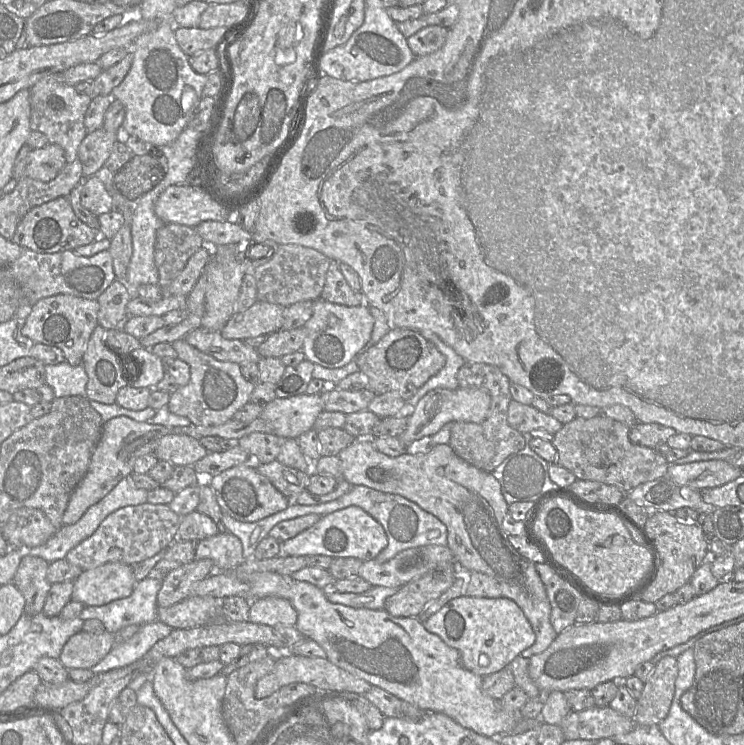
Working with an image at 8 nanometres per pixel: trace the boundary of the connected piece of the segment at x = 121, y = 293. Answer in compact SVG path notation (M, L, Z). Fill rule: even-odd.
M113 281L97 299L99 325L106 330L122 328L127 319L127 304L132 298L132 290L125 281Z

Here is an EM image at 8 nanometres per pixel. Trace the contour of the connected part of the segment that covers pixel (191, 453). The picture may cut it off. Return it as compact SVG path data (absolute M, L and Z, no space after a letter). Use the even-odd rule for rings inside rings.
M185 434L163 436L154 451L158 460L170 462L173 466L192 466L204 458L208 451L199 439Z

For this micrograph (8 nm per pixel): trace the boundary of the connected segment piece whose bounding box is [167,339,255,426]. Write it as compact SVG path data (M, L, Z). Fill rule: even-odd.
M184 339L171 344L178 358L189 365L190 381L170 393L167 404L170 412L188 418L194 426L214 426L233 419L234 414L250 401L255 385L243 377L239 364L219 361L191 346Z

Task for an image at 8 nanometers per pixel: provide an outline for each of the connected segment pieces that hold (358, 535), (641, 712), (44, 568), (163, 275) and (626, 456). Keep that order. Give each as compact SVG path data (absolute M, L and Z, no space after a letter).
M349 506L323 515L310 528L281 544L281 552L287 555L325 555L332 558L353 557L364 561L375 559L388 544L383 526L358 506Z
M664 656L655 664L654 671L644 682L642 694L637 699L636 712L634 716L634 720L637 725L659 725L667 717L675 693L677 675L677 658L672 656Z
M25 555L14 576L12 583L22 593L25 599L24 612L29 616L43 612L52 585L47 579L49 565L49 562L40 557Z
M165 223L156 233L154 261L159 285L166 288L185 268L190 257L206 245L194 227Z
M598 415L593 418L576 417L563 424L562 428L554 434L552 444L557 450L557 464L572 472L577 479L593 480L618 487L625 493L630 492L640 484L655 480L666 475L670 464L654 449L636 445L629 438L630 427L626 424Z

